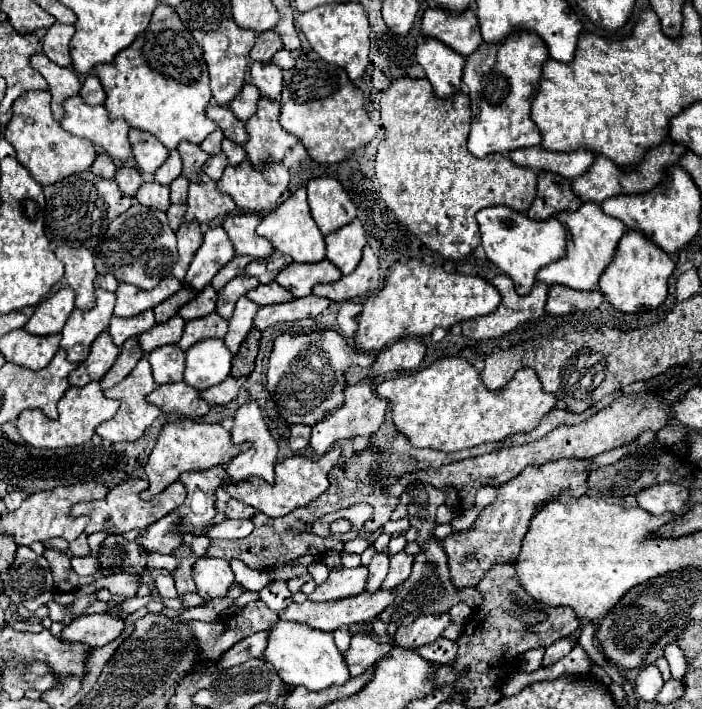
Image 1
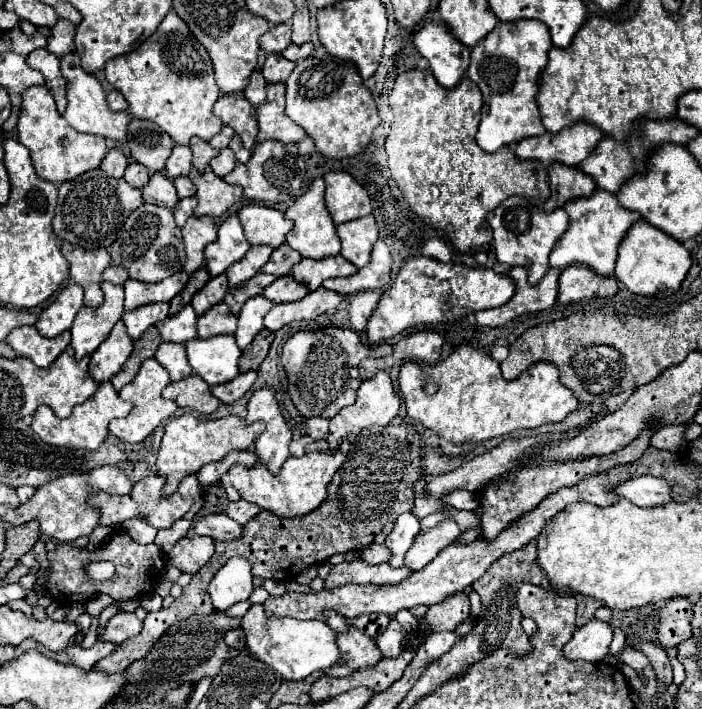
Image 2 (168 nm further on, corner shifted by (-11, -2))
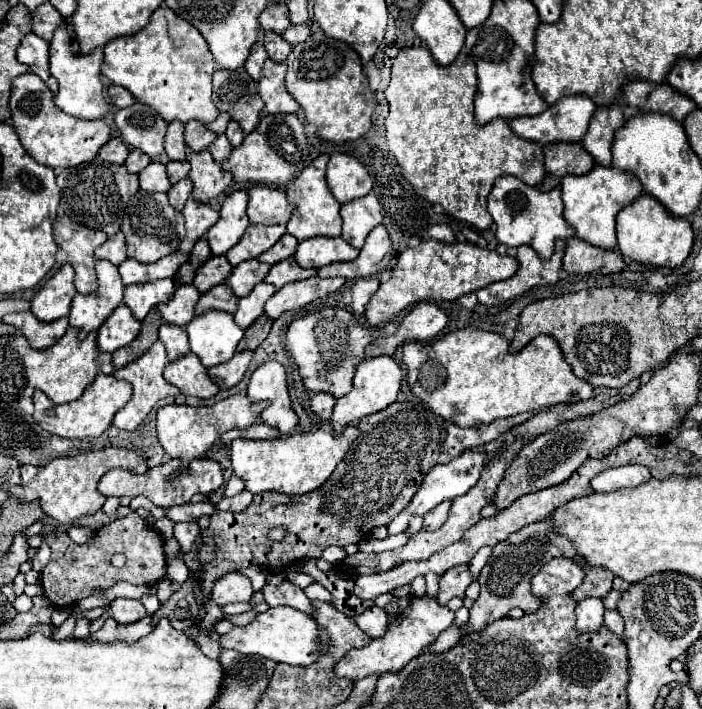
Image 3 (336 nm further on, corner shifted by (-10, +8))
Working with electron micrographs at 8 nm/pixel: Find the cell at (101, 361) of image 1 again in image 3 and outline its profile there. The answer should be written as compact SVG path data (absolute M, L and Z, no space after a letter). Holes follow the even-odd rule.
M122 302L122 306L118 306L118 310L114 310L114 314L110 314L110 318L106 318L106 322L100 326L98 348L102 352L114 352L122 346L128 346L138 336L138 330L140 322Z

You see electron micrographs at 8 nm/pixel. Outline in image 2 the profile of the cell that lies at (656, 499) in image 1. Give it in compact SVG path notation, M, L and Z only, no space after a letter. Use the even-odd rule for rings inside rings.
M637 476L633 480L627 480L619 488L615 488L615 492L621 498L627 498L641 508L663 506L673 500L671 484L667 484L667 480L655 478L655 476Z

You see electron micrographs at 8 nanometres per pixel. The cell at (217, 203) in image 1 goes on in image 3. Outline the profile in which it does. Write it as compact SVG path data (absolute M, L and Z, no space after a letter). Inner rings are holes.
M186 150L186 160L190 162L190 172L188 178L194 182L192 196L198 202L212 202L218 198L230 184L232 184L232 174L224 172L218 162L214 162L212 154L208 150L194 152Z

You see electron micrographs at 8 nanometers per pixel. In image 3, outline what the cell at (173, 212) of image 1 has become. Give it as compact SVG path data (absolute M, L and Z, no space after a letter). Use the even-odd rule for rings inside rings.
M184 178L182 182L176 182L172 184L170 192L168 192L168 200L170 204L176 208L176 210L182 210L182 206L186 204L186 200L190 198L192 194L192 182L188 178Z

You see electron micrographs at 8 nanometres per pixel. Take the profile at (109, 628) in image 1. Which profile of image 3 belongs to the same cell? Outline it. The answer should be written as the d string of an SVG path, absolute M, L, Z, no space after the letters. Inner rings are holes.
M116 598L110 604L110 612L112 612L112 618L120 624L130 624L130 622L136 622L138 618L146 616L146 610L144 610L142 602L140 600L130 600L130 598Z

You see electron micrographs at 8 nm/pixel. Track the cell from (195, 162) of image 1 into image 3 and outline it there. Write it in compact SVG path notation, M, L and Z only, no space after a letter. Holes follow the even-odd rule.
M190 120L184 124L184 138L186 138L186 144L194 150L194 152L200 152L204 148L208 148L208 144L214 142L216 134L212 130L208 130L202 122L196 122L196 120Z

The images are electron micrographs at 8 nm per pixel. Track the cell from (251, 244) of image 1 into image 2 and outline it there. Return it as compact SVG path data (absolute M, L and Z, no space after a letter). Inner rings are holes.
M263 204L243 206L237 212L237 216L245 230L245 238L251 246L279 248L285 242L287 232L293 228L291 220L287 220L281 210Z

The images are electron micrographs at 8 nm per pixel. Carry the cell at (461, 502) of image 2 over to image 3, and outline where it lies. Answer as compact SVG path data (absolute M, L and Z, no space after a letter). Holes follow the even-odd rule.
M466 450L464 454L460 454L458 458L450 460L448 464L436 464L436 466L426 474L426 478L424 478L420 490L416 492L416 496L412 498L412 502L388 524L388 534L400 534L400 532L404 532L404 528L408 526L412 514L424 516L424 514L426 514L428 510L432 510L436 504L466 494L466 492L478 482L480 474L482 474L482 470L484 470L484 466L486 466L486 458L488 458L486 450L476 450L476 452Z

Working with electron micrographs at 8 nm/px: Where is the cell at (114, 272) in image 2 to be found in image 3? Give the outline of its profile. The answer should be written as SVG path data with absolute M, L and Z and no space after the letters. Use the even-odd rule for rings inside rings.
M122 232L114 234L102 246L98 246L96 248L96 258L98 260L110 260L116 266L122 264L126 260L126 244L124 244L124 238L122 238Z

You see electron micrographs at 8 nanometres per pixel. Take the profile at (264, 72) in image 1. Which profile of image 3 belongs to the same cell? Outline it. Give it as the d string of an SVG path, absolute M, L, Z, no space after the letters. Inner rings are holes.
M266 32L264 34L264 46L266 46L266 52L268 56L274 60L274 62L284 62L292 50L292 46L278 34L274 32Z

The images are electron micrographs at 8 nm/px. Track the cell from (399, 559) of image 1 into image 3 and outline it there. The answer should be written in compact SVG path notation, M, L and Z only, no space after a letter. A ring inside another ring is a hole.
M442 502L442 504L434 506L434 508L424 516L424 530L436 530L436 528L440 528L440 526L446 522L448 510L450 510L450 502Z

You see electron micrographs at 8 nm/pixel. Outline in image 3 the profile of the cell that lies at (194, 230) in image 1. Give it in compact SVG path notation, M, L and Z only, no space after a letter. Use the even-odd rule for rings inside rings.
M190 198L184 204L182 214L186 218L186 238L180 242L180 250L184 254L190 254L192 246L208 232L210 226L214 226L218 222L218 212L212 210L208 204L202 204L202 202Z

